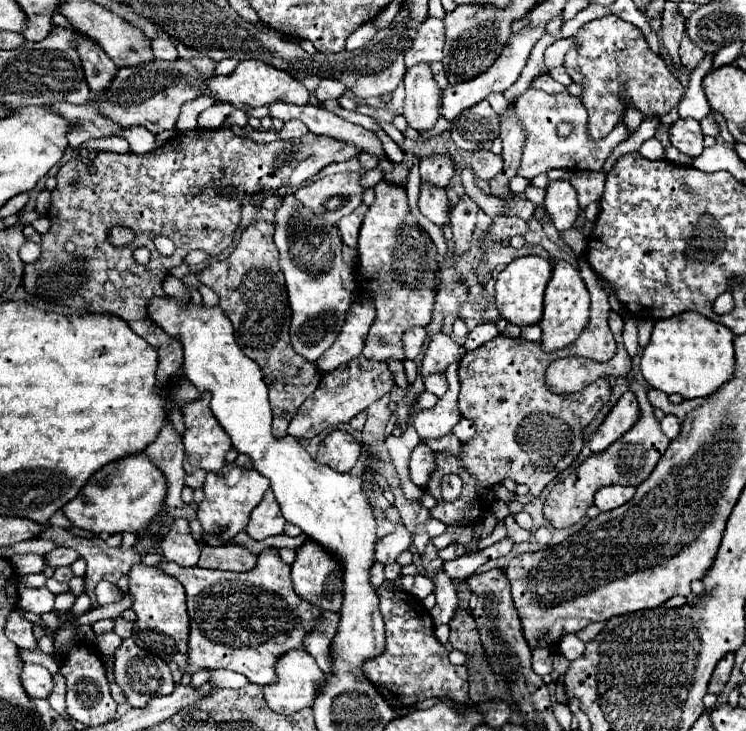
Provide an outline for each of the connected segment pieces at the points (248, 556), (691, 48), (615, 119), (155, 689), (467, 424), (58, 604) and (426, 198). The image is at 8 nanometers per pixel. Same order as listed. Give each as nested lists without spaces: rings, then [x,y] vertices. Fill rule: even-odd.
[[[225,545],[225,547],[201,547],[199,567],[219,569],[219,571],[251,571],[257,563],[257,555],[247,551],[241,545]]]
[[[687,35],[681,41],[679,55],[681,55],[681,65],[687,69],[695,69],[699,61],[705,57],[705,53],[701,53],[701,49],[697,49],[697,45],[693,45],[693,41],[687,39]]]
[[[607,15],[585,23],[573,39],[575,47],[565,53],[563,67],[573,83],[583,85],[581,101],[589,113],[589,135],[593,139],[605,137],[625,117],[627,107],[641,111],[643,119],[659,119],[681,101],[683,85],[669,71],[665,59],[649,51],[643,33],[635,25],[617,15]],[[621,91],[625,91],[627,103],[621,101]]]
[[[125,639],[123,645],[115,653],[115,681],[125,691],[127,703],[131,707],[147,705],[153,697],[169,695],[175,689],[175,681],[171,677],[171,669],[167,667],[167,663],[161,661],[159,657],[153,657],[151,653],[145,653],[143,649],[139,649],[133,639]]]
[[[461,419],[461,421],[451,429],[451,433],[453,433],[459,441],[469,441],[469,437],[473,437],[475,429],[473,429],[473,423],[471,423],[471,421]]]
[[[69,589],[69,591],[65,591],[65,593],[59,593],[57,597],[55,597],[55,613],[69,613],[71,611],[71,607],[73,607],[73,603],[75,603],[75,595],[73,595],[73,591]]]
[[[421,183],[419,211],[427,219],[431,219],[435,225],[443,227],[443,223],[449,219],[449,203],[447,203],[445,189],[429,185],[429,183]]]

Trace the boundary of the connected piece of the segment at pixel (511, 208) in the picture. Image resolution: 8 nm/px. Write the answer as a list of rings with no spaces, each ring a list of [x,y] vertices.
[[[463,169],[461,171],[461,181],[465,185],[467,195],[479,205],[479,209],[483,209],[489,217],[497,217],[497,215],[517,215],[525,221],[529,221],[537,209],[535,203],[531,203],[529,199],[523,199],[521,195],[517,197],[489,197],[487,193],[481,191],[481,187],[477,185],[477,179],[473,175],[471,169]]]

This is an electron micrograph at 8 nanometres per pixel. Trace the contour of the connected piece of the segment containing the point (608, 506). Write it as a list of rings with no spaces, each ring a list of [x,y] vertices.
[[[621,485],[601,487],[595,493],[595,505],[601,511],[611,511],[611,509],[617,509],[623,503],[627,503],[633,495],[635,495],[635,487],[621,487]]]

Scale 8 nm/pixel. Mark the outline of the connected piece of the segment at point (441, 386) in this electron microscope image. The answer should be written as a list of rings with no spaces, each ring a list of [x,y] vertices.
[[[435,373],[435,375],[429,375],[429,377],[423,377],[423,383],[425,383],[425,389],[435,393],[437,397],[441,397],[447,389],[447,379],[443,373]]]

